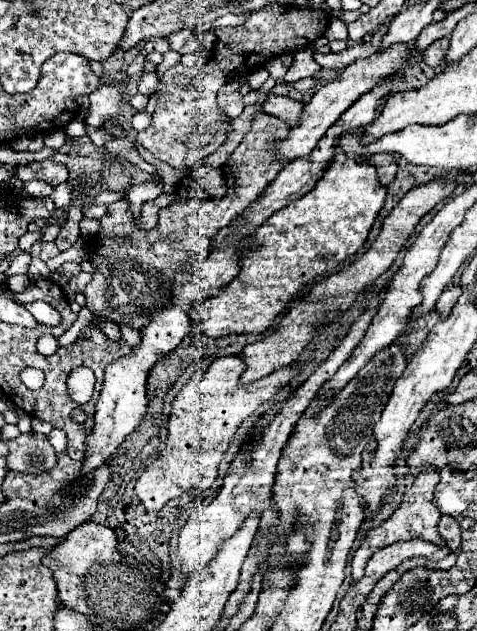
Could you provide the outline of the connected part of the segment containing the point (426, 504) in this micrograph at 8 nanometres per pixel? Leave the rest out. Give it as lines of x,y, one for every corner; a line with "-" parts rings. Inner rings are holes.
428,468
426,472
420,472
420,474
416,476
414,484
410,486
410,490
402,496
402,502
400,502
400,506
396,508
396,512
394,512
388,520
384,520
380,526
368,530
366,538
362,540
360,548
356,550
356,554
354,554
354,558
352,558
352,580
354,580
354,582
356,582
356,580
362,580
362,576
364,576
364,566
366,566
368,558
370,558
376,550
380,550
380,548
384,548
384,546
390,546
390,544
400,542
400,540
412,540
412,538
422,538
422,540
434,542
434,544
438,544
438,546
444,546
444,540
440,538
440,534
438,534
438,530
436,530
436,524
438,524
438,520
440,520
440,512
438,512
438,508
432,504
432,492
434,492
434,486
436,486
438,482
440,482
440,478
438,478
438,470
436,470
436,468

